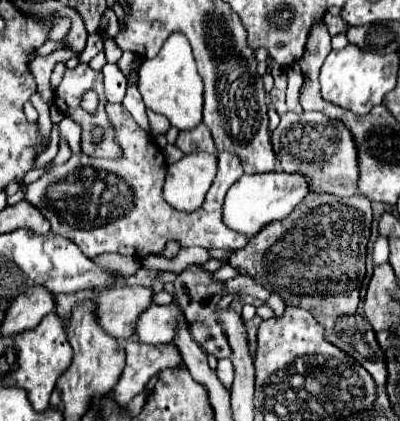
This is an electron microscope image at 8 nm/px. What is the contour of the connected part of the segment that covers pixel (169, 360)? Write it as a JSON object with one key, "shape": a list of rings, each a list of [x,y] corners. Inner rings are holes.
{"shape":[[[125,341],[127,365],[121,373],[113,397],[117,403],[127,405],[135,395],[143,393],[151,377],[155,377],[165,367],[181,367],[181,353],[173,343],[147,345],[141,341]]]}

